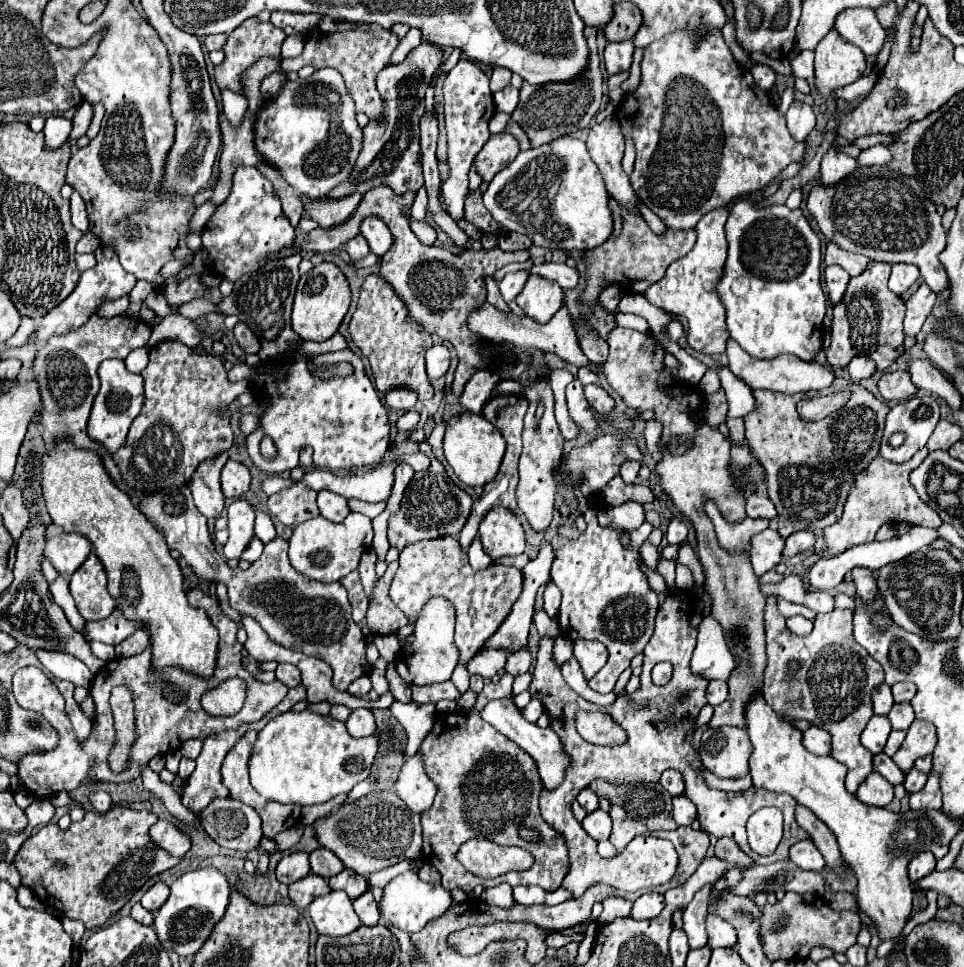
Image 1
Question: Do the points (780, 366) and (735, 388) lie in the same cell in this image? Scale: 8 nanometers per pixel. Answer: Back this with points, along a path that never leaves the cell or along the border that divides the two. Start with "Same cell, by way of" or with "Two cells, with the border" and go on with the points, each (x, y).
Two cells, with the border (727, 366), (728, 369), (732, 371), (733, 376), (739, 377), (742, 381), (744, 381), (746, 385), (749, 385), (753, 390)

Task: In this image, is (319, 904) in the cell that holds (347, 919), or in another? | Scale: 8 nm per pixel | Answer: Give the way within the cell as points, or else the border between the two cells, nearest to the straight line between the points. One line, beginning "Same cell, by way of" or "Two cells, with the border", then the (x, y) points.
Same cell, by way of (336, 904)

